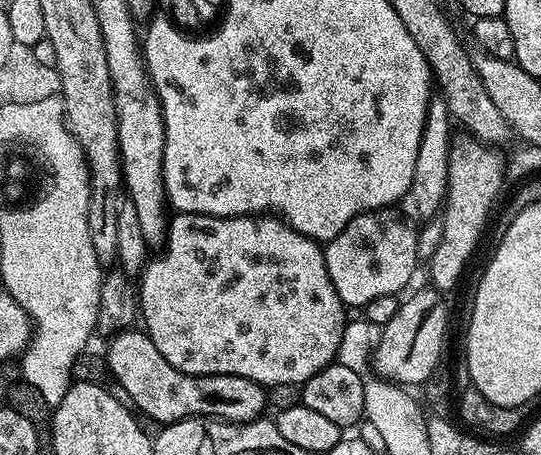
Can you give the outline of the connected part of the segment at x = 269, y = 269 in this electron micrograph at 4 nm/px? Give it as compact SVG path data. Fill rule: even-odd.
M271 213L237 217L172 214L167 225L165 246L156 254L159 255L156 259L147 259L143 273L137 279L137 302L142 330L146 331L153 345L157 345L157 353L161 353L161 357L165 357L165 361L169 361L173 369L181 369L181 373L245 377L249 381L260 383L264 389L287 387L290 383L301 385L306 379L313 377L313 373L336 362L341 345L341 333L345 326L345 306L330 280L323 254L324 248L316 240L297 233L297 229L293 229L288 223L283 222L282 218Z

